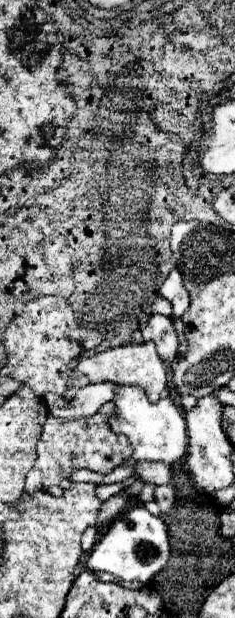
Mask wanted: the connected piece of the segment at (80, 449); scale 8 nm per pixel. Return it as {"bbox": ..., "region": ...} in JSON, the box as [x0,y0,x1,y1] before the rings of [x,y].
{"bbox":[25,402,133,494],"region":[[[105,402],[99,408],[99,412],[79,420],[65,420],[65,418],[55,418],[53,414],[49,414],[37,444],[35,466],[27,474],[27,486],[25,486],[27,494],[35,494],[39,490],[47,492],[51,486],[61,484],[61,480],[69,478],[73,470],[79,470],[79,468],[87,468],[99,474],[109,474],[113,468],[123,464],[133,454],[133,450],[127,438],[115,434],[109,426],[109,418],[113,418],[115,412],[117,412],[115,404]]]}

